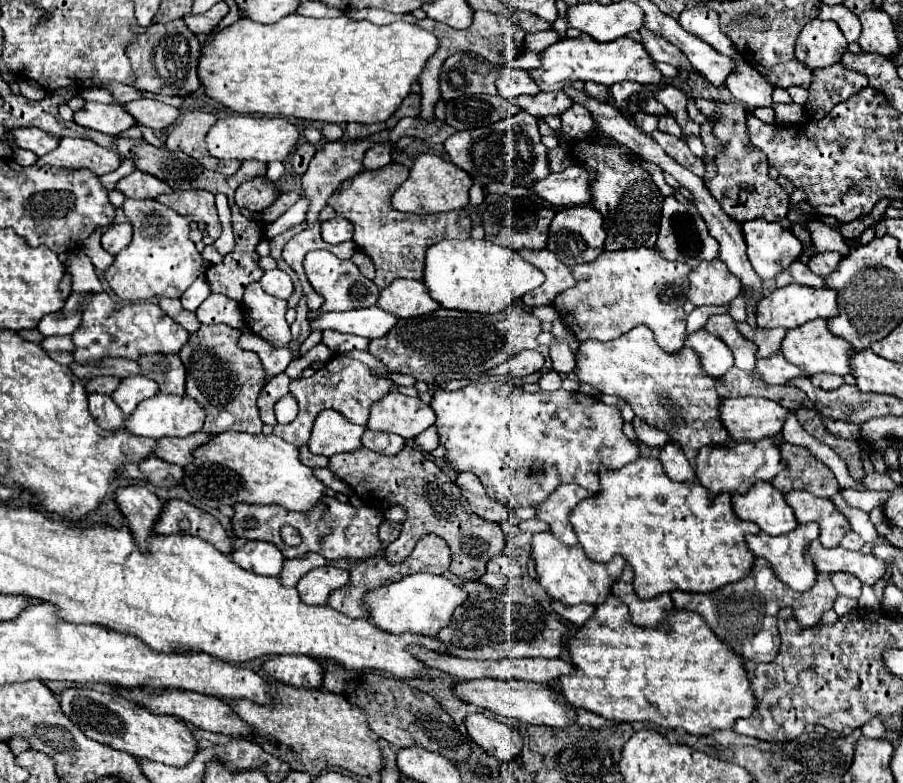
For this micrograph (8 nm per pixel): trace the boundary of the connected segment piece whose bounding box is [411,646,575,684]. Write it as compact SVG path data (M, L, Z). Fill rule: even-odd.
M411 646L411 652L421 660L425 662L427 666L431 668L437 668L441 672L449 672L449 674L457 674L465 680L475 680L475 678L501 678L501 680L531 680L531 682L541 682L541 684L549 684L553 680L559 680L559 676L565 676L565 674L571 674L575 672L575 666L573 662L569 660L561 660L561 658L553 658L553 660L547 660L547 658L521 658L521 660L509 660L509 658L503 658L503 660L463 660L463 658L455 658L455 656L443 656L443 654L437 654L437 652L431 652L427 648L421 648L421 646Z

